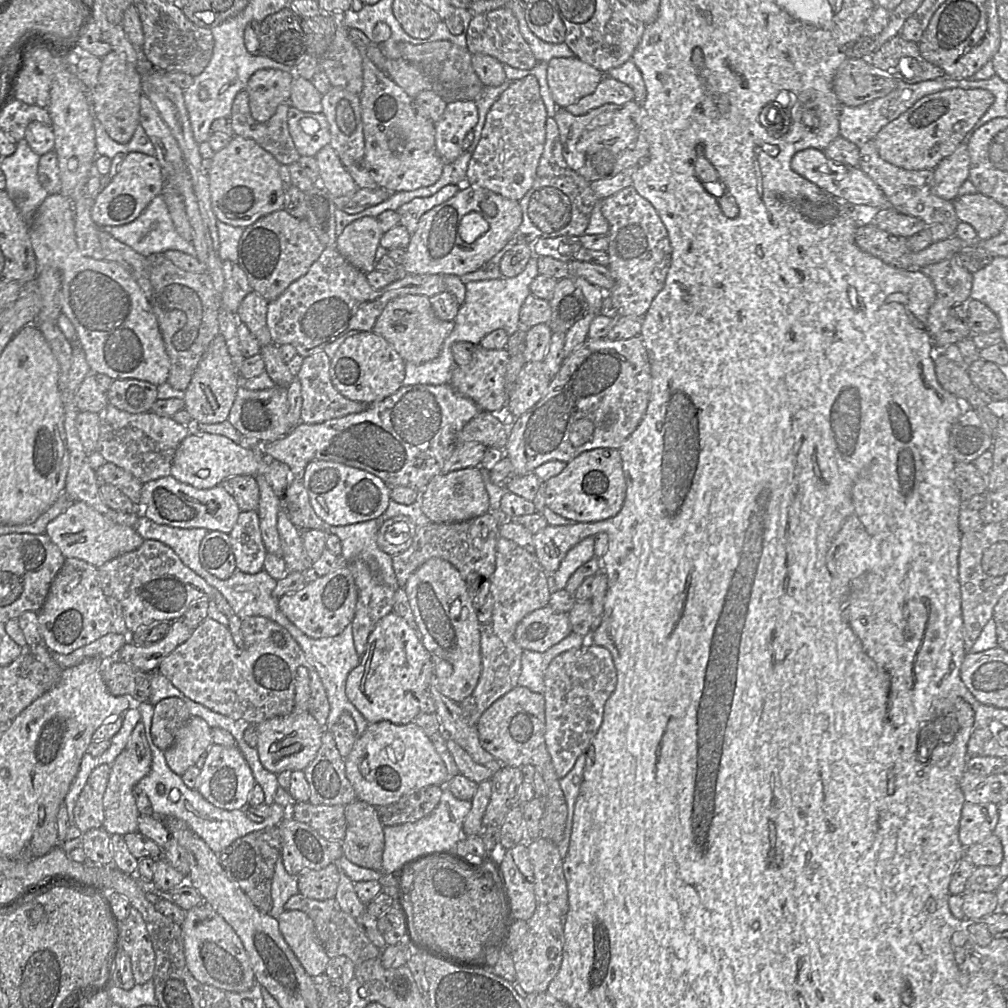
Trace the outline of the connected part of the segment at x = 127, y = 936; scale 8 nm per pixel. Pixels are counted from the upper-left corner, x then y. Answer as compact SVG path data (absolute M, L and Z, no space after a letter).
M131 907L128 916L119 921L119 926L118 948L130 957L135 983L144 984L153 976L155 952L143 917L138 910Z

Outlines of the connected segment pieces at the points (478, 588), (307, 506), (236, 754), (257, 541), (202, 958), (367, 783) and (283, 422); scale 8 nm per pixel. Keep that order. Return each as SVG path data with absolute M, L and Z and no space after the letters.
M490 513L476 518L454 523L429 523L417 527L416 535L405 551L392 556L392 565L399 587L405 587L409 577L422 564L432 558L440 558L451 563L465 581L478 611L484 605L495 571L496 544L499 538L499 524Z
M291 479L282 496L282 509L286 510L291 522L301 531L321 530L329 533L330 527L333 527L316 515L301 479Z
M212 744L207 751L205 763L196 780L195 789L213 805L225 810L236 810L245 808L248 795L255 784L252 770L237 746Z
M241 511L228 535L236 569L246 574L256 574L262 571L267 551L262 541L257 512Z
M206 902L186 911L181 925L186 966L199 982L225 992L243 992L255 983L255 976L241 939L234 929Z
M387 720L368 724L345 757L345 772L356 799L375 807L396 802L426 786L446 787L450 777L431 737L417 724L395 724Z
M275 385L264 390L238 388L236 398L227 419L245 438L267 443L286 436L293 428L289 425L288 390Z

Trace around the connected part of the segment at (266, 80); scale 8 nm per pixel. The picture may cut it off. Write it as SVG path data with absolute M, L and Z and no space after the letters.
M260 69L247 83L250 111L253 119L267 121L282 103L287 103L295 75L278 69Z

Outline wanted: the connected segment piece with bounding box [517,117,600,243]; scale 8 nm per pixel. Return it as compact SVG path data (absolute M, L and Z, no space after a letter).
M548 117L544 150L534 183L525 196L518 201L522 211L522 223L517 235L521 236L526 243L536 243L540 238L585 235L592 211L599 200L591 188L591 182L567 165L557 123L554 117Z

